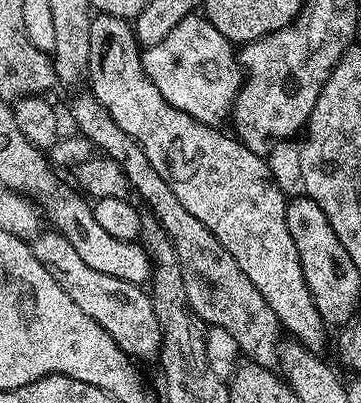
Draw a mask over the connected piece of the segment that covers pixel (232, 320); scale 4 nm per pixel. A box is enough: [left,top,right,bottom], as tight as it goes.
[70,94,284,369]

